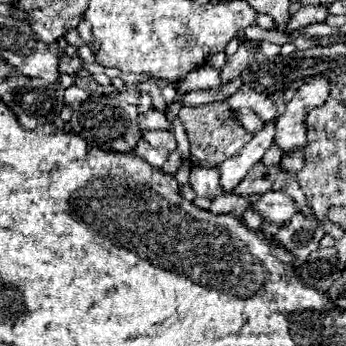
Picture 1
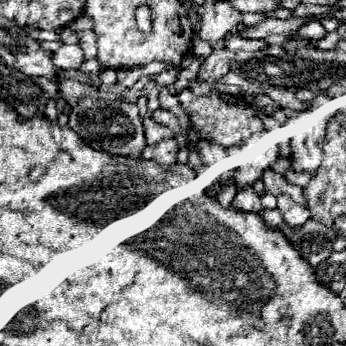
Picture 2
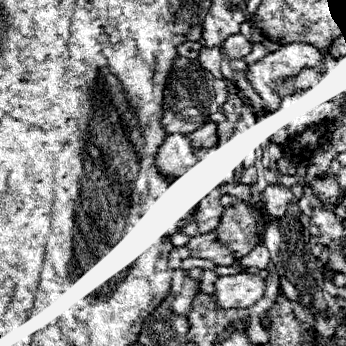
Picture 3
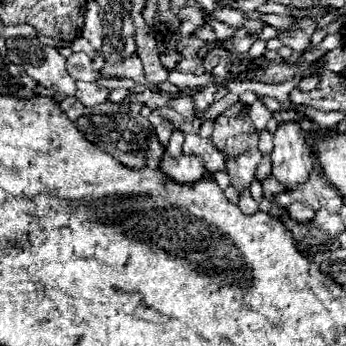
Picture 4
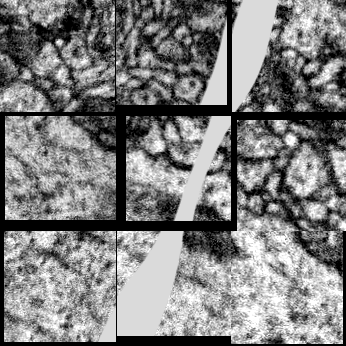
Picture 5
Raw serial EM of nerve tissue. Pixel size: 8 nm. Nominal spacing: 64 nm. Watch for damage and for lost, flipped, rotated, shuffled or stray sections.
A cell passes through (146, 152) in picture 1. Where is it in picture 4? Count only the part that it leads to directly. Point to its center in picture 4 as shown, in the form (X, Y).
(187, 169)

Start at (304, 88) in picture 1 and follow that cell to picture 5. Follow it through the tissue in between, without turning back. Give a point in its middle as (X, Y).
(306, 174)

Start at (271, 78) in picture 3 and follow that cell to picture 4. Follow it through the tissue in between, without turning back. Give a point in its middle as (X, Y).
(93, 26)

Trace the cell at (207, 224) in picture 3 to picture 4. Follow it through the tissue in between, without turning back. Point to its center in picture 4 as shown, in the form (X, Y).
(215, 162)

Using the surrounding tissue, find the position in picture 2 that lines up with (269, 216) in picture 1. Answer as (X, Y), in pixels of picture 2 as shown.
(280, 223)

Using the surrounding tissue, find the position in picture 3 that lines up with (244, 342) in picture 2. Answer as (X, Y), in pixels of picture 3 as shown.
(39, 273)

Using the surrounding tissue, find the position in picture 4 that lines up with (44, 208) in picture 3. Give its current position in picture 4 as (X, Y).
(185, 309)

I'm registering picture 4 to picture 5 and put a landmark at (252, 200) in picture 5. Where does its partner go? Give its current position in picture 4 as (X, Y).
(244, 200)

